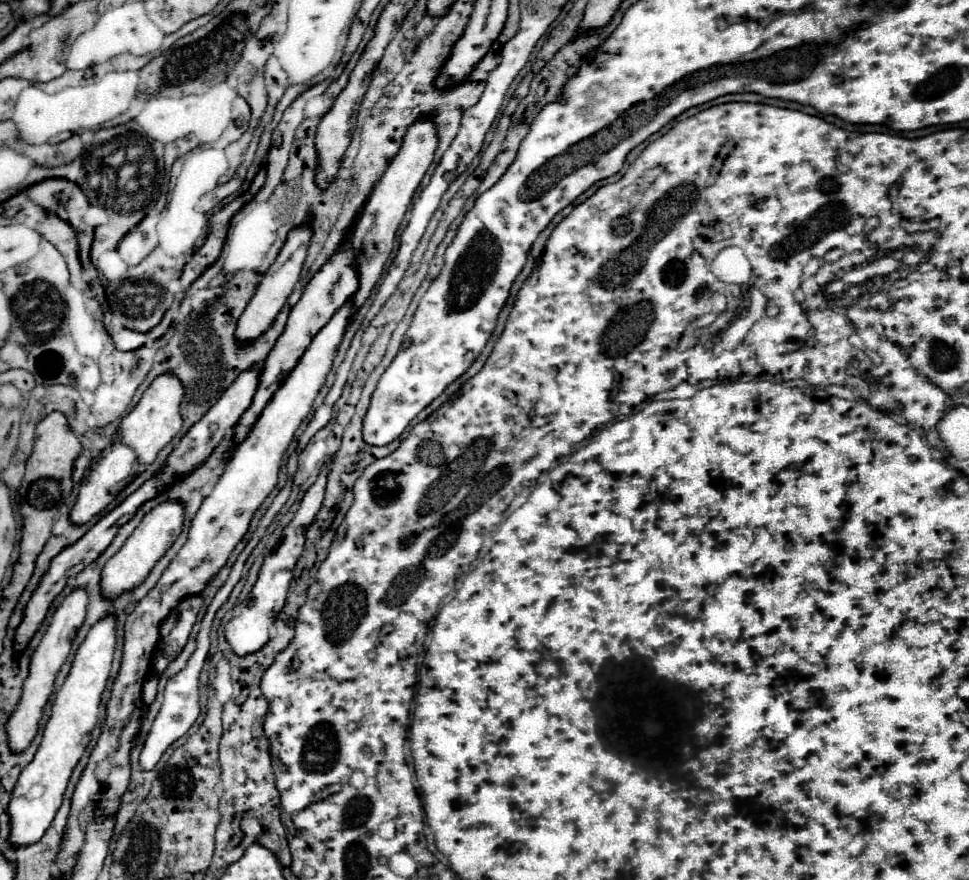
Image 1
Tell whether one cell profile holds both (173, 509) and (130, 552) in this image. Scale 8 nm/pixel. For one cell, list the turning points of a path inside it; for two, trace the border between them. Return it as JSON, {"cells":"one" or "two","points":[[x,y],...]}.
{"cells":"one","points":[[150,530]]}

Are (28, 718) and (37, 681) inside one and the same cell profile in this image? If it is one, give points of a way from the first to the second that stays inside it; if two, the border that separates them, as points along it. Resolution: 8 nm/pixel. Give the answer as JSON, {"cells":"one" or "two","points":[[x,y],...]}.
{"cells":"one","points":[[33,700]]}

